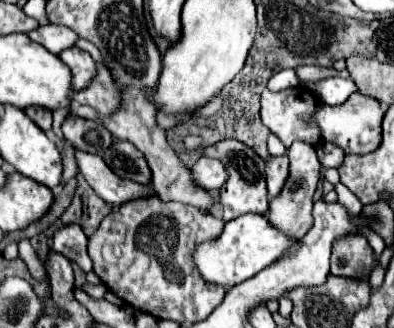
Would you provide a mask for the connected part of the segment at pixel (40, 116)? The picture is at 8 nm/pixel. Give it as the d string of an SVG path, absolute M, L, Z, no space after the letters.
M25 108L25 114L43 130L43 132L51 132L51 112L47 112L45 108Z

